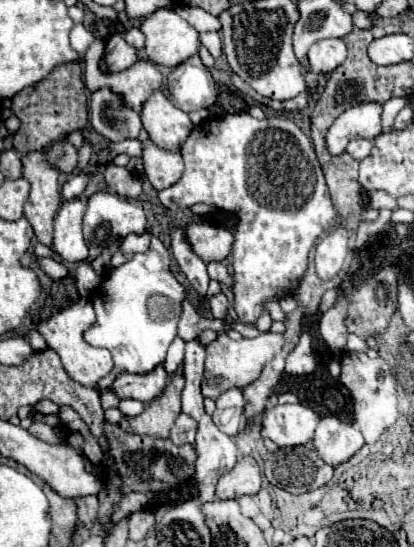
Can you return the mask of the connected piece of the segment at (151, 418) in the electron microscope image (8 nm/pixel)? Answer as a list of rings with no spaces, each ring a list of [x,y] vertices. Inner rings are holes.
[[[173,375],[171,383],[165,387],[163,395],[153,399],[145,411],[137,417],[125,417],[125,423],[121,419],[121,429],[137,435],[153,435],[159,439],[169,437],[169,431],[181,413],[181,391],[183,391],[185,379],[183,375]]]

